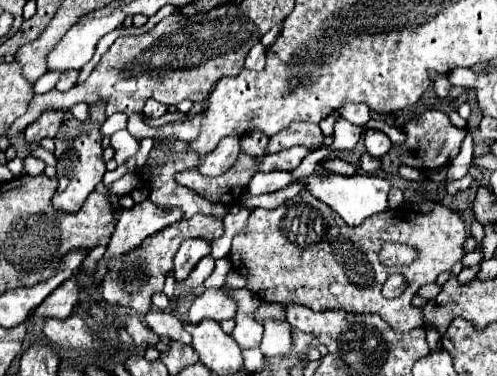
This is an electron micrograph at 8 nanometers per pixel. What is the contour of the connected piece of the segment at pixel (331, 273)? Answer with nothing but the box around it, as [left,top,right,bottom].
[228,191,466,333]

